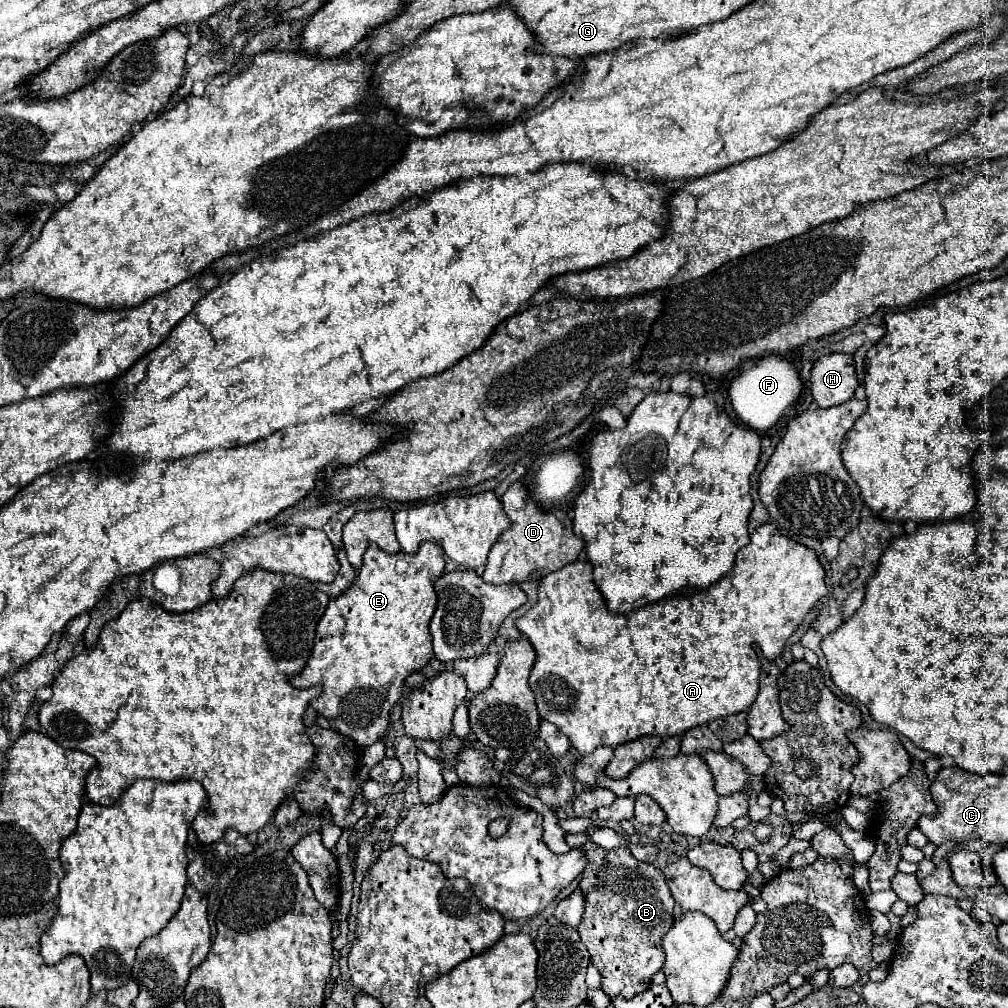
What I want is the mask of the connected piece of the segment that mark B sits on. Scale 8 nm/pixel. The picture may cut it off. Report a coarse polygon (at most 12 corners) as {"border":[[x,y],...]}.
{"border":[[587,843],[577,931],[605,993],[665,963],[673,897],[627,847]]}

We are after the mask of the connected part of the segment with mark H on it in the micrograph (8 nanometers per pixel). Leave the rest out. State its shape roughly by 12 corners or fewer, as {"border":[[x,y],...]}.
{"border":[[847,353],[811,369],[811,395],[823,409],[849,401],[857,385]]}

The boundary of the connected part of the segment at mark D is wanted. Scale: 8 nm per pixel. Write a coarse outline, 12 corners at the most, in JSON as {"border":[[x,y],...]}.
{"border":[[523,483],[501,497],[511,519],[491,547],[487,583],[541,579],[583,551],[563,509]]}

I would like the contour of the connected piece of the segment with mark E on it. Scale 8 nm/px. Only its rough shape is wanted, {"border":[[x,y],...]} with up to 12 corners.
{"border":[[369,545],[291,679],[363,747],[433,657],[445,553]]}

